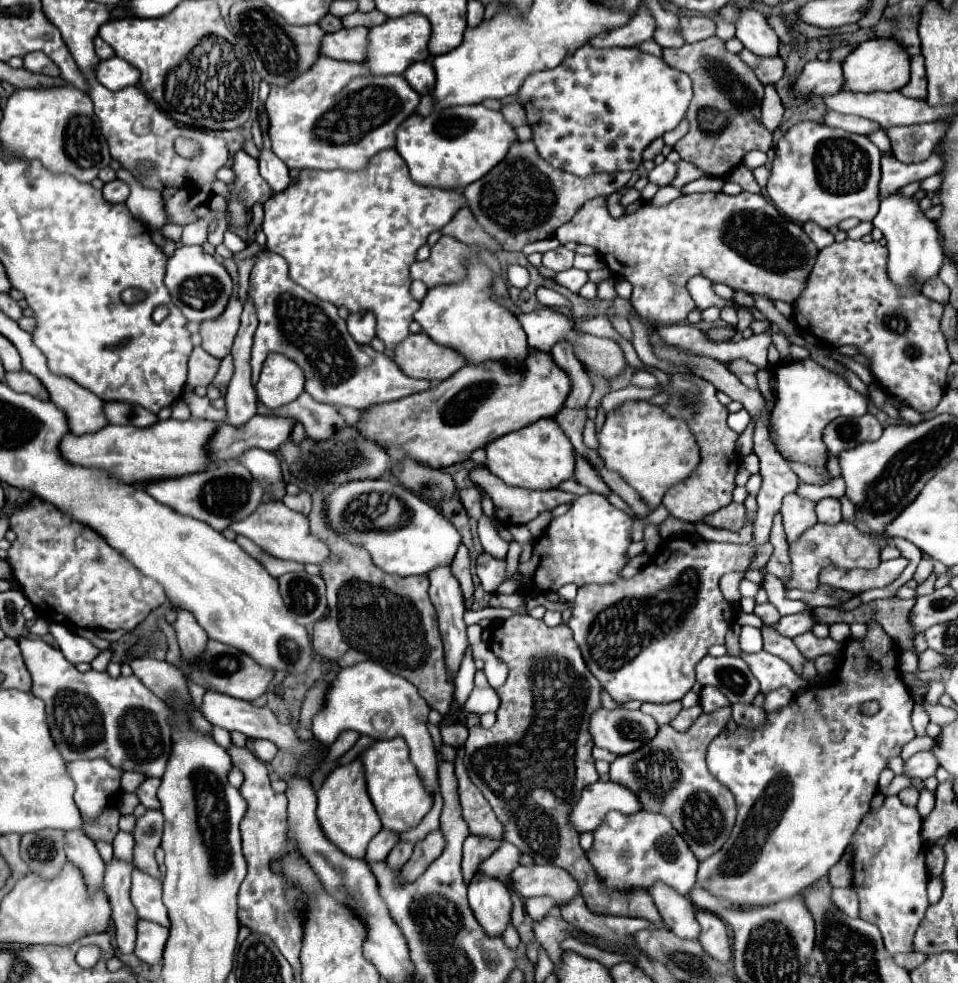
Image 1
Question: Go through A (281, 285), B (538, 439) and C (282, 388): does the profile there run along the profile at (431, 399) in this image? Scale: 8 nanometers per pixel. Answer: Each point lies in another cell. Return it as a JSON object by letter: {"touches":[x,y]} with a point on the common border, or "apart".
{"A":{"touches":[399,398]},"B":{"touches":[518,429]},"C":"apart"}

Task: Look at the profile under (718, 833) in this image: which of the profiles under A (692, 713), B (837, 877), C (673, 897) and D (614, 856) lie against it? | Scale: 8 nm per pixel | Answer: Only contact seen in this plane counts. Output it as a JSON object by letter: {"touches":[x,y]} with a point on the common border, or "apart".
{"A":{"touches":[687,728]},"B":"apart","C":"apart","D":{"touches":[676,830]}}

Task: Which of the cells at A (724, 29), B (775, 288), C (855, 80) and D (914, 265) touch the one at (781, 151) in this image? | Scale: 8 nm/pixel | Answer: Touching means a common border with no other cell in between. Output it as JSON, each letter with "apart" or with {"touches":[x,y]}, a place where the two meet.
{"A":"apart","B":{"touches":[784,214]},"C":"apart","D":{"touches":[877,211]}}

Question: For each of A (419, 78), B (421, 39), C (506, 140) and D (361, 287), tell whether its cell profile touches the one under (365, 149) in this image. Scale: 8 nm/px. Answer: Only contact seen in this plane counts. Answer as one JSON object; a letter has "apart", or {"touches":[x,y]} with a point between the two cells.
{"A":{"touches":[410,85]},"B":{"touches":[381,74]},"C":{"touches":[399,126]},"D":{"touches":[348,170]}}

